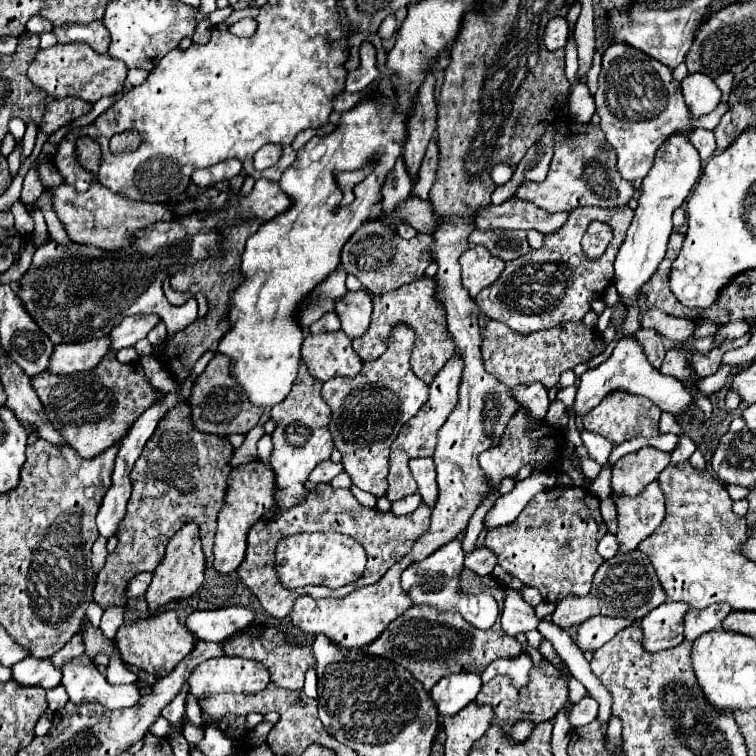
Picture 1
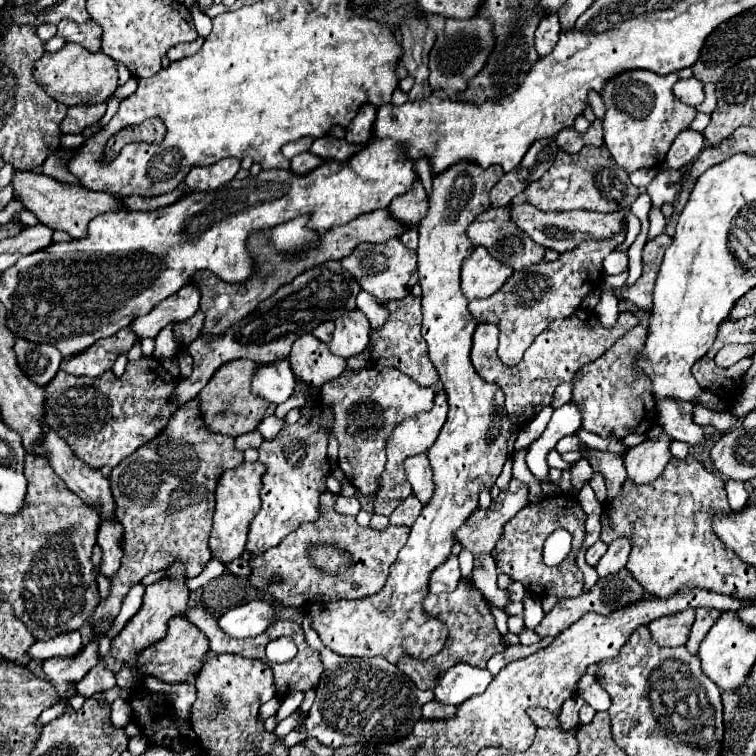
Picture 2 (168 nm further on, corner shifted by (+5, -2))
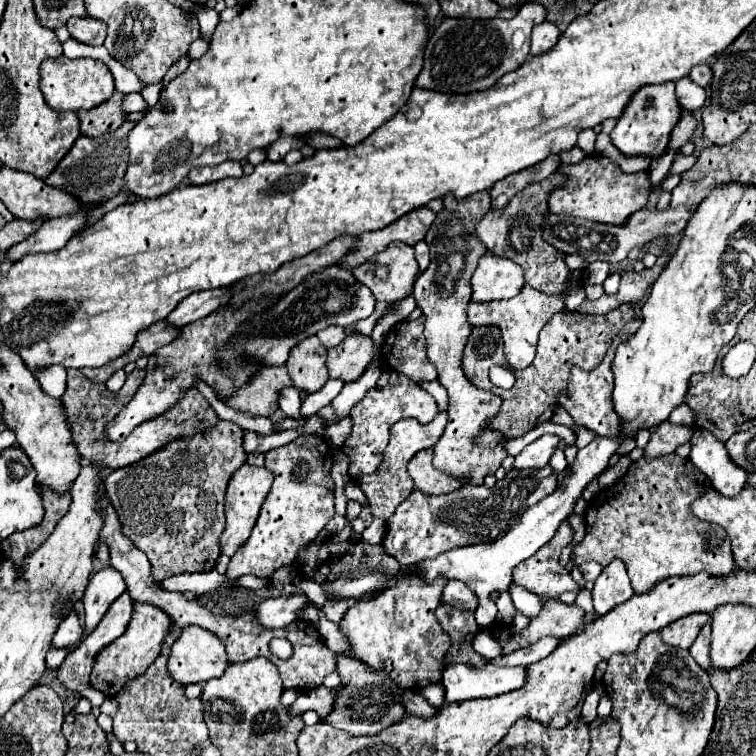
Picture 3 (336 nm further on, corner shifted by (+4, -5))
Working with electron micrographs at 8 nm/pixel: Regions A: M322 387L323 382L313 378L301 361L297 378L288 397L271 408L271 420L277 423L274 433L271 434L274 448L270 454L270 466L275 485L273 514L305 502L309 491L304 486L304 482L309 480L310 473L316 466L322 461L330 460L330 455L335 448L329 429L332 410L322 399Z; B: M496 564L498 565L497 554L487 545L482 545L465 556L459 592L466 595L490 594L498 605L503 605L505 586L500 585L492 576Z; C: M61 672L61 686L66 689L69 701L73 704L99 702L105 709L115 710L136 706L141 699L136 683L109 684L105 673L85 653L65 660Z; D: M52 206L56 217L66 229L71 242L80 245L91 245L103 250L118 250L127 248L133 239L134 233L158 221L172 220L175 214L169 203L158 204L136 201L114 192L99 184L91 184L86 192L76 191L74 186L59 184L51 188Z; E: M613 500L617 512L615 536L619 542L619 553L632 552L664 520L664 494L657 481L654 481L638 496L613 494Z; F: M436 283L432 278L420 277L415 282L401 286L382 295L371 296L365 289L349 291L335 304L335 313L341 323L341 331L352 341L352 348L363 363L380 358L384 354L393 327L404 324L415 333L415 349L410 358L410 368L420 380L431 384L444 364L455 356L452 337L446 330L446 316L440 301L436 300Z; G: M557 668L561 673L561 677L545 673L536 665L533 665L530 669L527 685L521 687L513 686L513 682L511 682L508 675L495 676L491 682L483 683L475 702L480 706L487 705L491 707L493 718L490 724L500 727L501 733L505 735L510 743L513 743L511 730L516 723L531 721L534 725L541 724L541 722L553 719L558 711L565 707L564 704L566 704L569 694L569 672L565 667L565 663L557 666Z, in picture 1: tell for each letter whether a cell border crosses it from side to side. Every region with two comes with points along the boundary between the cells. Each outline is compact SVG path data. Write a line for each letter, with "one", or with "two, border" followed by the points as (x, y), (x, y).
A: one
B: two, border (465, 568), (472, 569), (481, 575), (491, 575)
C: one
D: one
E: one
F: two, border (372, 296), (372, 310), (367, 330), (352, 341)
G: one

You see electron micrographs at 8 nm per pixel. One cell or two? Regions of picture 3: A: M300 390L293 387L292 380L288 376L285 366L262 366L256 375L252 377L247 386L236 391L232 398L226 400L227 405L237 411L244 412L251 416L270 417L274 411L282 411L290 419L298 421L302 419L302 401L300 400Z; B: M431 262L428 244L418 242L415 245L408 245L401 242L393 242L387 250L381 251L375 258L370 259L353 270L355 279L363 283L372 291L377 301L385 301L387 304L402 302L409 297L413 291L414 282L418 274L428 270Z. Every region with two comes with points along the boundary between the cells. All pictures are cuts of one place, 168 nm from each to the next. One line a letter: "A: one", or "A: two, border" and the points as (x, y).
A: two, border (292, 386), (287, 386), (279, 393), (279, 408)
B: two, border (413, 246), (416, 260), (419, 273)

